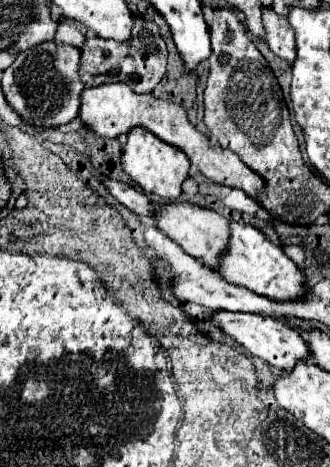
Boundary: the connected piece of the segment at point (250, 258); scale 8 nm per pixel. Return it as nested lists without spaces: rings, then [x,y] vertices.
[[[229,220],[229,242],[219,256],[217,274],[231,284],[245,286],[271,300],[293,300],[305,294],[305,280],[297,264],[283,252],[281,246],[267,240],[259,228],[245,222]]]

